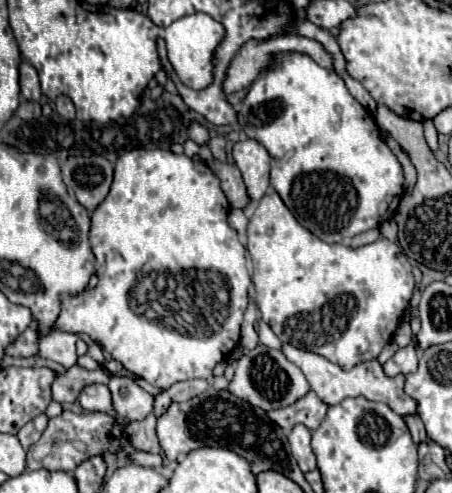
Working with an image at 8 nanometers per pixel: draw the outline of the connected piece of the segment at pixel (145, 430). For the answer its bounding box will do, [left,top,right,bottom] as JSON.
[125,414,161,454]

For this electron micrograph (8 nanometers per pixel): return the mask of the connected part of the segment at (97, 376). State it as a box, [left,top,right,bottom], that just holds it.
[53,366,109,404]

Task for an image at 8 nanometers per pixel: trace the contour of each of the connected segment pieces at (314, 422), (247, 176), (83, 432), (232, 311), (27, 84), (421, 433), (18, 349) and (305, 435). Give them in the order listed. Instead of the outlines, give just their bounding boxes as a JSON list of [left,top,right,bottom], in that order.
[[267,390,327,432],[232,138,271,212],[27,410,125,472],[51,150,251,388],[19,60,41,100],[405,416,431,444],[5,326,39,356],[289,426,317,472]]

